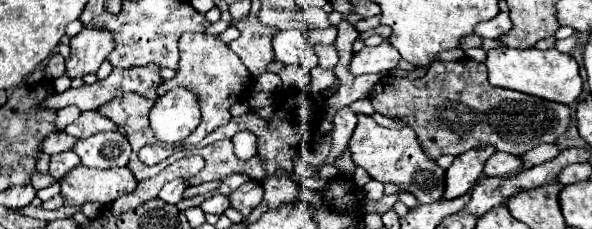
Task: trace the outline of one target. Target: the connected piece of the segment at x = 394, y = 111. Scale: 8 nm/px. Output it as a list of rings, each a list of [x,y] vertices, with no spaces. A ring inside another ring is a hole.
[[[464,58],[460,62],[432,62],[426,76],[408,80],[408,78],[396,78],[396,76],[382,76],[376,86],[372,88],[370,102],[376,112],[402,120],[406,126],[410,126],[426,152],[428,158],[440,158],[442,154],[458,156],[470,148],[478,146],[496,146],[500,152],[508,152],[514,156],[522,156],[524,152],[536,148],[538,144],[552,144],[556,138],[568,128],[570,124],[570,108],[564,104],[540,100],[536,96],[520,94],[516,90],[502,90],[492,88],[486,80],[486,64]]]

